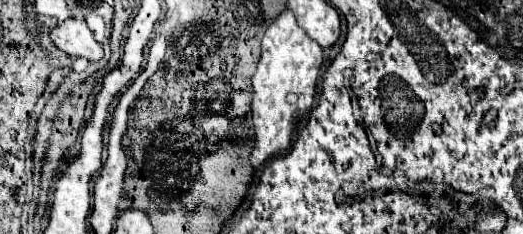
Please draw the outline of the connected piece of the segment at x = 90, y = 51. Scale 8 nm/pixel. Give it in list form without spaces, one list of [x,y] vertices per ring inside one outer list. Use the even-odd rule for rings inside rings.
[[[66,18],[56,28],[50,30],[52,42],[66,54],[82,56],[86,60],[100,60],[104,56],[102,46],[94,40],[90,28],[84,20]]]

